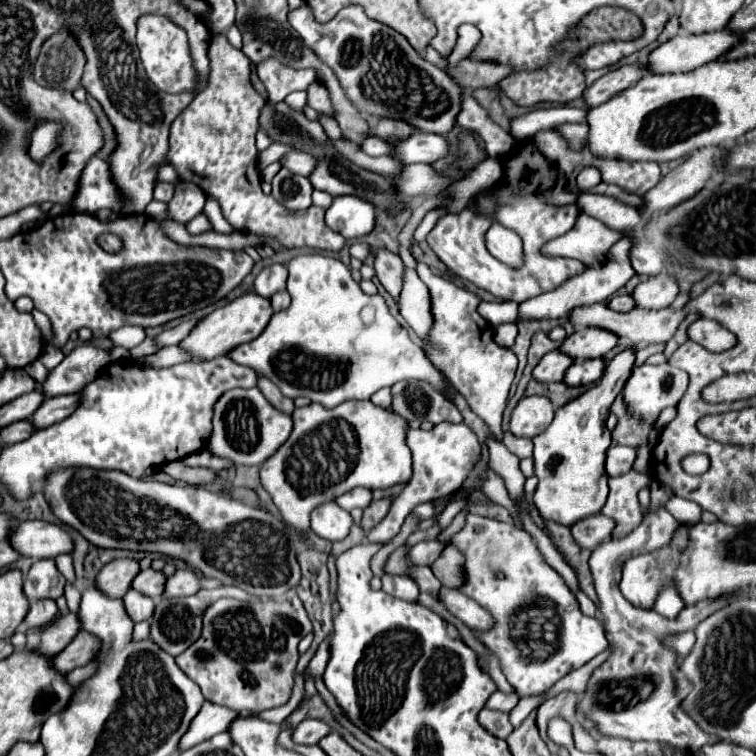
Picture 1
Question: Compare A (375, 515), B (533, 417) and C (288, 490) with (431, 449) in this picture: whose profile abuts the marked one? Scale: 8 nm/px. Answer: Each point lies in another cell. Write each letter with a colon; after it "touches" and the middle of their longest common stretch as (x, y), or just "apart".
A: touches (382, 517)
B: apart
C: touches (411, 454)

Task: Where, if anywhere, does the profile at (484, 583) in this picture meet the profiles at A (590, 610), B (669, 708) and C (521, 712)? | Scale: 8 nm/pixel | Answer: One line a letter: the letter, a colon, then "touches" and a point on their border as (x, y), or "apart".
A: touches (581, 610)
B: touches (603, 630)
C: touches (528, 695)

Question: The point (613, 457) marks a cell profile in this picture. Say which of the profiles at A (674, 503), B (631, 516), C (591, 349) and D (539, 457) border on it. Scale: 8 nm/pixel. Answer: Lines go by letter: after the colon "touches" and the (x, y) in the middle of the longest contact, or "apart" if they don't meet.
A: apart
B: touches (620, 475)
C: apart
D: touches (605, 462)

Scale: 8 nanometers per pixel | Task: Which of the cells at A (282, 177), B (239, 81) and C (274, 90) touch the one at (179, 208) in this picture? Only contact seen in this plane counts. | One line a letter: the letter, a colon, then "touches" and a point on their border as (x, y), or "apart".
A: apart
B: touches (195, 184)
C: apart

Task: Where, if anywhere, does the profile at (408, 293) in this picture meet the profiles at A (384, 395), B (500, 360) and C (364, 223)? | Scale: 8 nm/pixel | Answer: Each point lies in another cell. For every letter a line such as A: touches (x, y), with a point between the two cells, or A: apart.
A: apart
B: touches (429, 299)
C: apart

